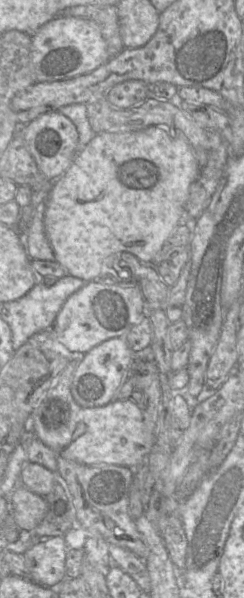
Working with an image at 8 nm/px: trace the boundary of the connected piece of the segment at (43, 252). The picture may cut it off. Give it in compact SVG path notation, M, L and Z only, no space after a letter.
M46 199L33 211L30 220L29 238L23 237L24 245L31 260L55 260L54 252L48 241L44 228Z

